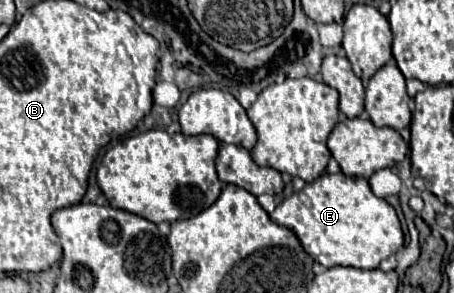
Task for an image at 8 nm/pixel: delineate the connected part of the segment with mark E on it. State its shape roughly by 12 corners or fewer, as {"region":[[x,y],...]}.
{"region":[[342,172],[270,218],[314,262],[372,270],[404,244],[394,208]]}

